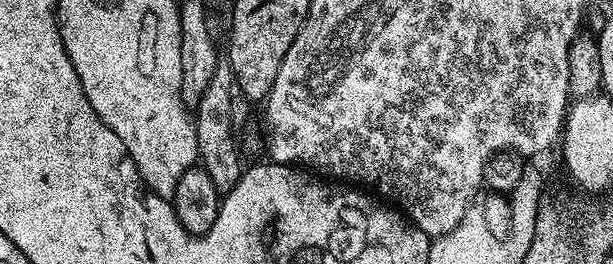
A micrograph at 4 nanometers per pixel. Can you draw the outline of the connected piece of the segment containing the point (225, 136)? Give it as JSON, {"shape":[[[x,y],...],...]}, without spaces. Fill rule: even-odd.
{"shape":[[[219,61],[212,72],[212,80],[208,80],[208,88],[204,88],[204,96],[200,96],[198,105],[192,112],[200,165],[208,172],[208,176],[212,176],[212,184],[216,184],[219,192],[232,189],[240,180],[244,169],[244,162],[238,159],[238,148],[234,144],[236,138],[236,131],[232,128],[232,120],[236,117],[234,98],[236,99],[234,73],[230,70],[229,61]]]}

